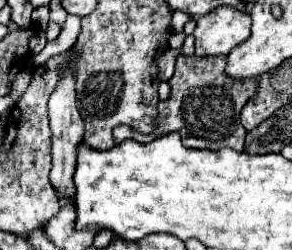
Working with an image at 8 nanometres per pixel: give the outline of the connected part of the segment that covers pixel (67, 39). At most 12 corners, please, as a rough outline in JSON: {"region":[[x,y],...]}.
{"region":[[67,17],[59,37],[33,59],[43,65],[49,57],[69,51],[77,41],[81,17]]}

